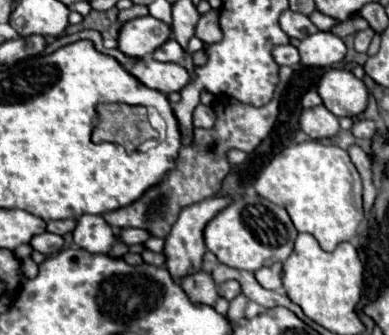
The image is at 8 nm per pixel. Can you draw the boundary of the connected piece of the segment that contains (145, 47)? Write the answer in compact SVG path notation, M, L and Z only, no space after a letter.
M142 16L142 18L128 20L122 26L118 48L126 56L144 58L144 56L150 56L166 40L170 40L170 36L172 36L172 28L168 24L152 16Z

